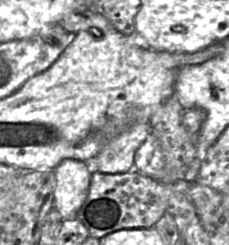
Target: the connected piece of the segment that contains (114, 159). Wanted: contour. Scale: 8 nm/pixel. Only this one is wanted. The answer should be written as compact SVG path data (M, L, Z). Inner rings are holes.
M150 123L135 124L110 140L88 163L93 171L106 174L132 171L135 153L150 133Z

